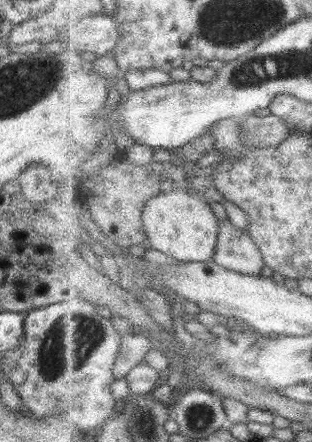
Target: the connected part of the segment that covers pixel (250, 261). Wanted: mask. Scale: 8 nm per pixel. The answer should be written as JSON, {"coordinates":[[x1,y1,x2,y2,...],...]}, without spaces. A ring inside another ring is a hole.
{"coordinates":[[230,220,221,222,221,235,215,259,221,266,248,275,262,275,268,268,260,245,247,229,234,226]]}

